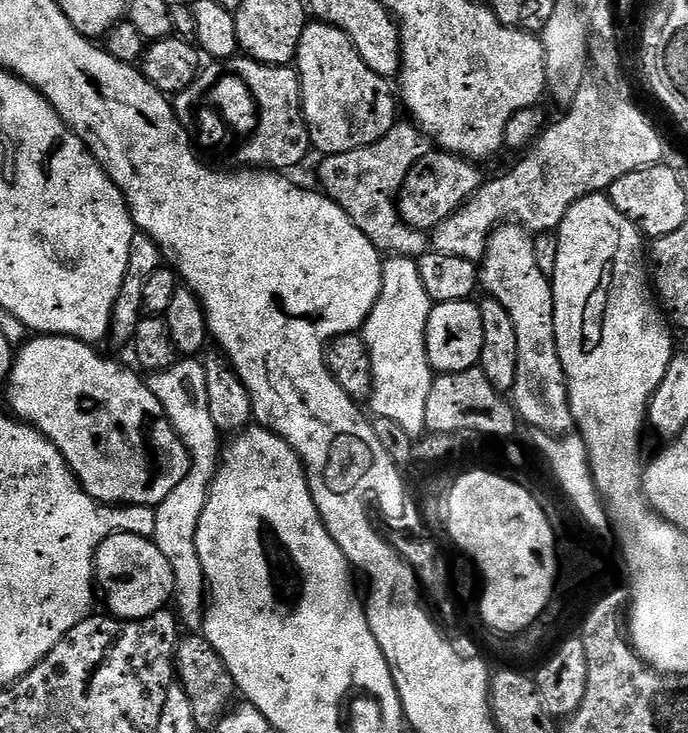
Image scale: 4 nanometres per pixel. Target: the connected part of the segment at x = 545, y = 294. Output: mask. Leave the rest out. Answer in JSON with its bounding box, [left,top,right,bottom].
[479,222,574,436]

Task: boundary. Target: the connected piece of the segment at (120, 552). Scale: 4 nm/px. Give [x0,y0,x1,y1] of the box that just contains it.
[96,532,176,620]

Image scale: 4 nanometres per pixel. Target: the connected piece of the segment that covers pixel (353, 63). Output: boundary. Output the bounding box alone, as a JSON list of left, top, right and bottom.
[294,22,398,156]

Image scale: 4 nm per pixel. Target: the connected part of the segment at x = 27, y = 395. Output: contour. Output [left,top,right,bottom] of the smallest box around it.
[6,334,192,506]

